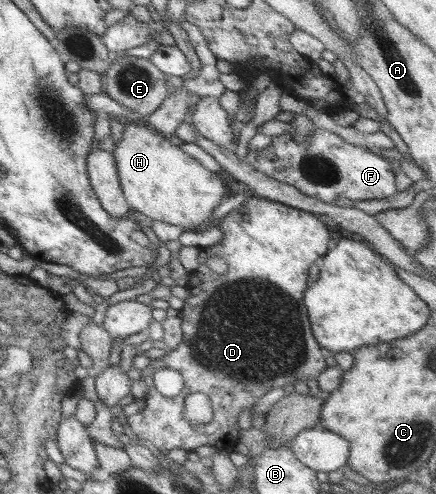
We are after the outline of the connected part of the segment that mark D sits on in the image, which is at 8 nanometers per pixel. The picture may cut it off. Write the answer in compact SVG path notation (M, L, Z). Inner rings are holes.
M252 197L241 207L232 210L217 221L223 231L223 238L213 246L200 248L197 258L198 267L189 273L186 284L189 296L179 309L182 320L183 342L172 351L149 363L142 369L141 379L149 390L144 396L141 411L125 418L125 431L139 440L153 444L160 451L168 452L173 448L195 451L199 446L215 446L220 451L229 450L235 442L239 413L252 410L262 396L273 388L284 388L296 382L308 382L328 367L321 346L315 341L310 329L310 320L304 305L304 292L309 285L309 267L321 260L327 252L329 230L315 217L314 213L292 208L282 203ZM209 256L220 256L227 265L223 274L209 270ZM161 367L176 370L184 378L183 390L173 398L163 397L153 386L154 370ZM194 392L206 394L212 402L213 420L194 427L184 419L185 397Z

